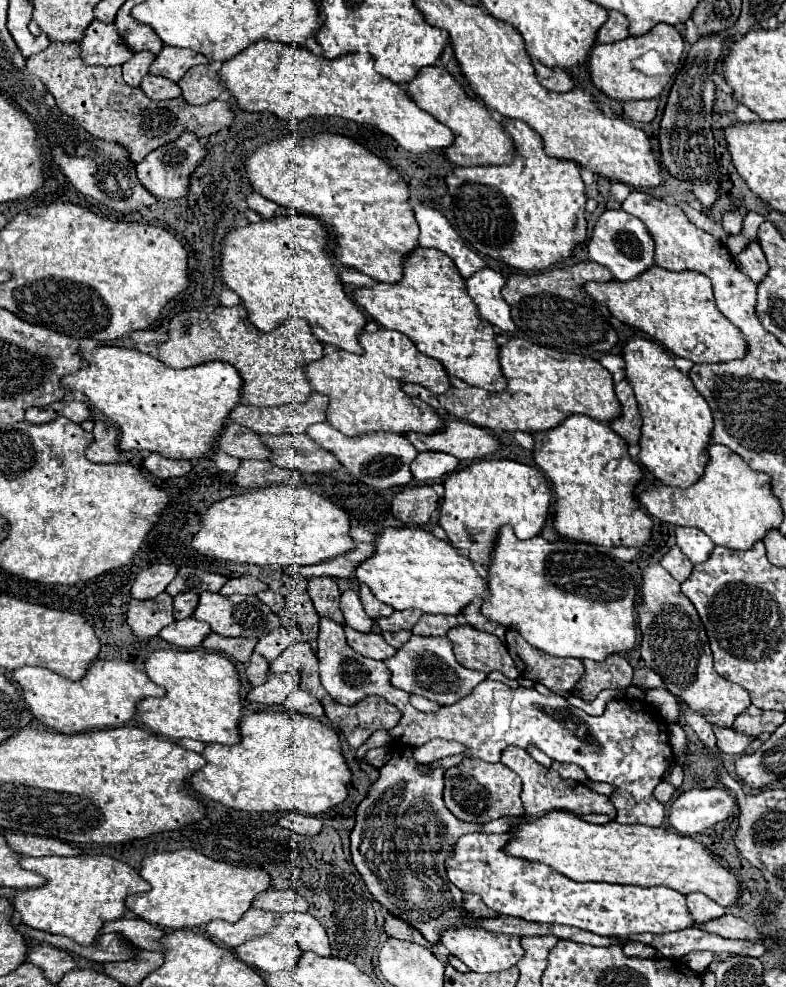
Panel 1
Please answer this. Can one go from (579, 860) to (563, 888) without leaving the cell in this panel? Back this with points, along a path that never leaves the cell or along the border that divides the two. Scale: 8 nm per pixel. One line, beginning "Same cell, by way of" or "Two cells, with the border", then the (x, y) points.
Two cells, with the border (518, 858), (545, 864), (552, 870), (576, 882), (629, 884)

